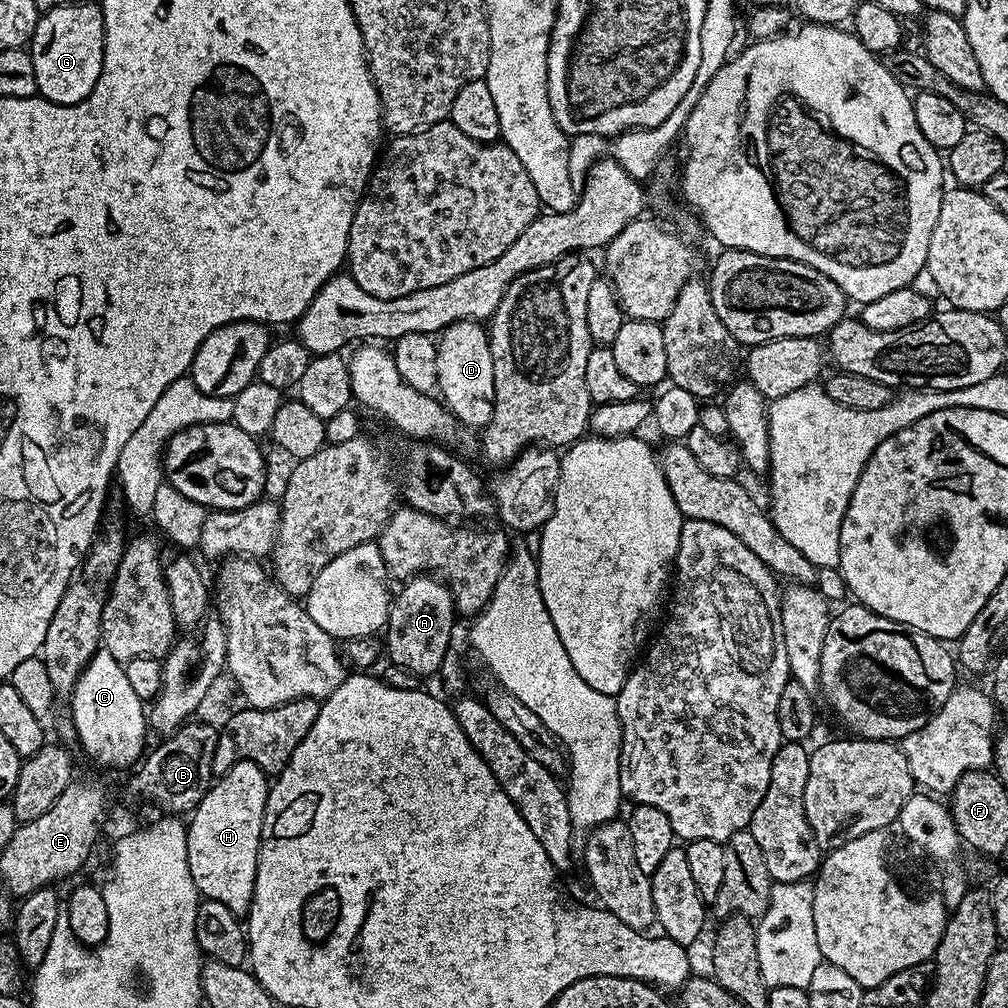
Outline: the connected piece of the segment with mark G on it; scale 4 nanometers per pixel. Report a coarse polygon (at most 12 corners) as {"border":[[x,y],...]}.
{"border":[[65,2],[30,41],[37,93],[77,104],[104,61],[100,4]]}

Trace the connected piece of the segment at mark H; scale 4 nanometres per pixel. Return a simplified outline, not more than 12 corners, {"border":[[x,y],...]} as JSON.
{"border":[[254,762],[186,824],[194,886],[247,917],[269,787]]}

